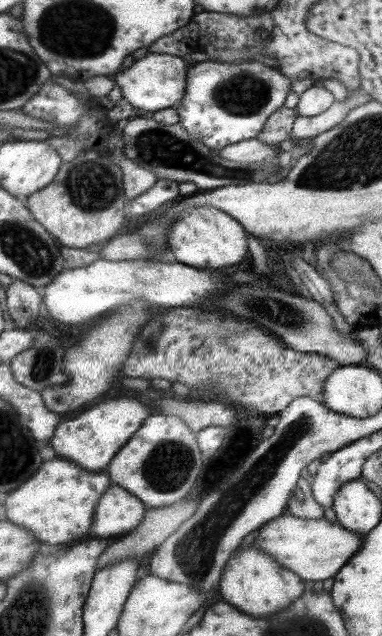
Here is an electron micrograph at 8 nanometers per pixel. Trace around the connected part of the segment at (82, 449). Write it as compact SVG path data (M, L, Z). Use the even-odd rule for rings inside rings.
M134 398L108 400L104 404L98 404L96 408L93 406L86 412L80 412L78 416L62 419L54 431L50 448L56 452L55 456L70 460L88 472L103 472L131 436L140 430L147 420L146 416L150 417L150 412L152 410L146 406L146 402L142 404Z

